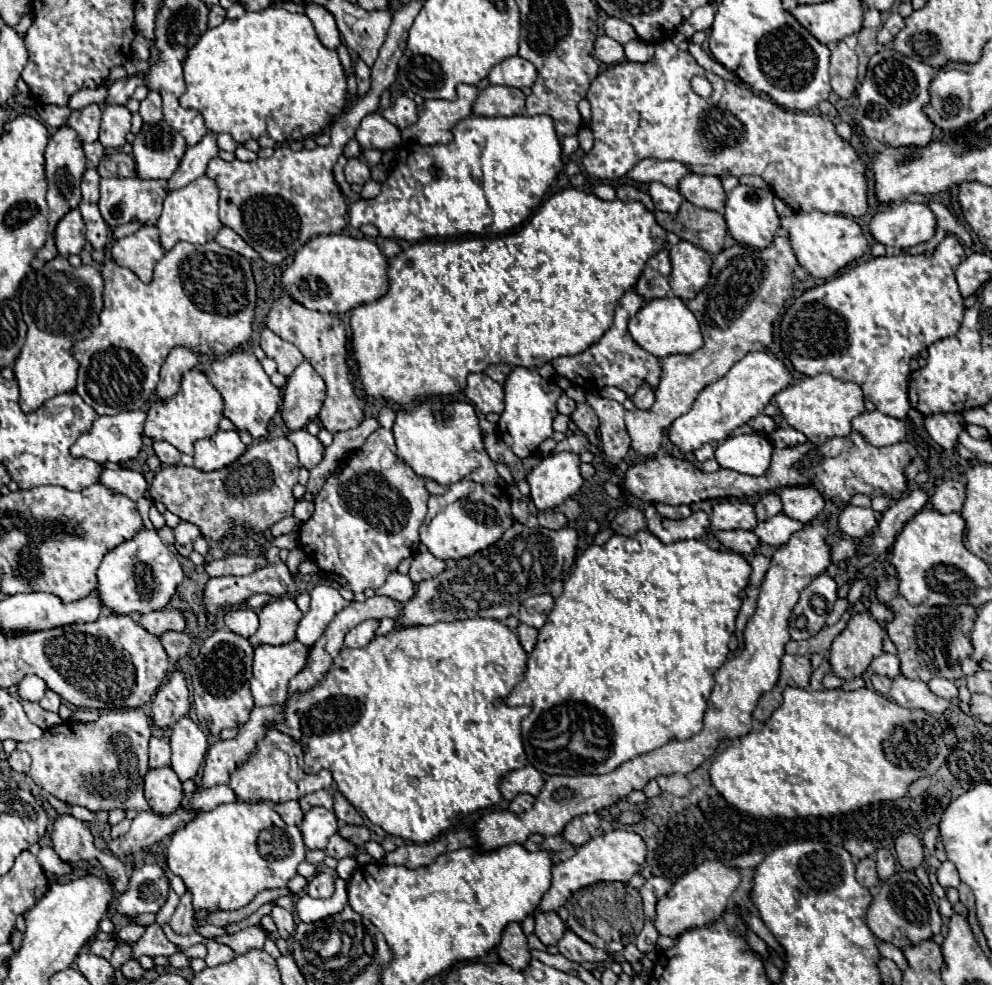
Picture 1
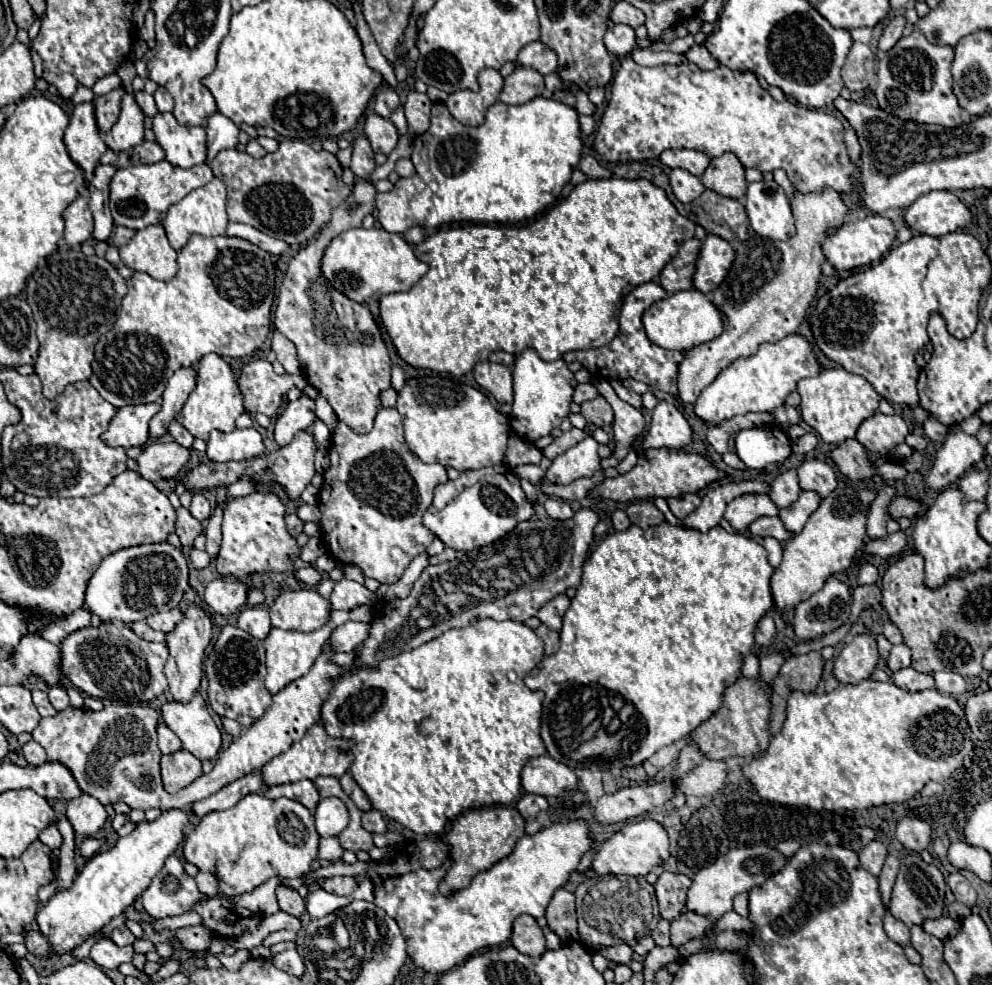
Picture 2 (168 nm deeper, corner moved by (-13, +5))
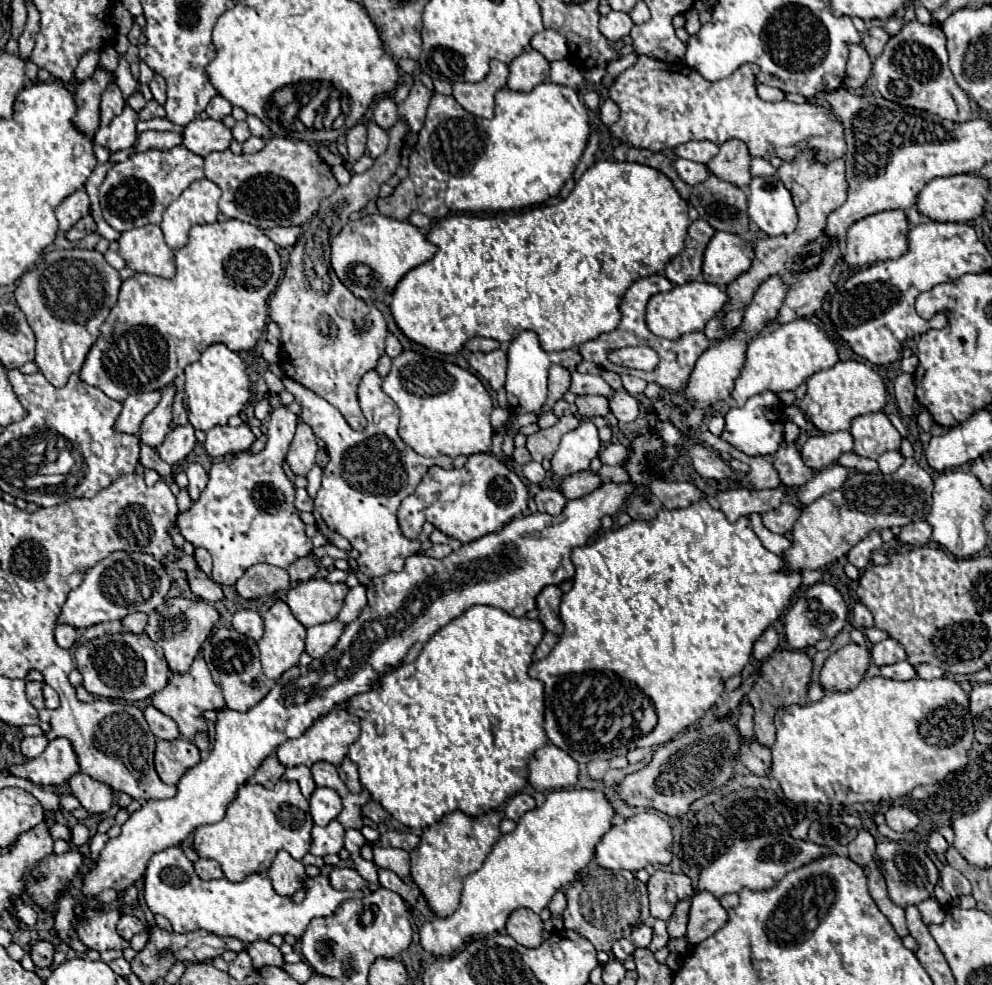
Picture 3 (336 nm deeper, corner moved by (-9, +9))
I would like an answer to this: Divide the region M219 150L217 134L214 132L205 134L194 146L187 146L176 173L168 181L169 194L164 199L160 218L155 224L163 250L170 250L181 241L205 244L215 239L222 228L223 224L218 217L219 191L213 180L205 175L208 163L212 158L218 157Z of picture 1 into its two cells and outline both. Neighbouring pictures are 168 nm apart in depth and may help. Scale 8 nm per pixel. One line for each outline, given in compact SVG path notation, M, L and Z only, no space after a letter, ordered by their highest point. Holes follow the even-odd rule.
M214 132L205 134L194 146L187 146L176 173L168 181L169 191L184 188L190 182L194 182L196 178L205 175L208 163L212 158L218 157L219 150L217 134Z
M206 175L196 178L188 186L179 190L169 191L164 199L160 218L156 223L159 231L159 240L163 250L170 250L175 244L181 241L192 244L205 244L215 239L223 224L218 217L219 191L216 184Z

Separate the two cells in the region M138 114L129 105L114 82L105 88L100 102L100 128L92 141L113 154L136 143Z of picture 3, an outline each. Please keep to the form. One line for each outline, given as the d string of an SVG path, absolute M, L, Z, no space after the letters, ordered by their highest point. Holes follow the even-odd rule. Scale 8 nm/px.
M114 82L105 88L100 102L100 126L106 126L125 108L126 97Z
M129 105L106 126L100 126L92 141L104 147L113 154L117 151L129 149L136 143L138 133L135 130L138 122L138 114Z

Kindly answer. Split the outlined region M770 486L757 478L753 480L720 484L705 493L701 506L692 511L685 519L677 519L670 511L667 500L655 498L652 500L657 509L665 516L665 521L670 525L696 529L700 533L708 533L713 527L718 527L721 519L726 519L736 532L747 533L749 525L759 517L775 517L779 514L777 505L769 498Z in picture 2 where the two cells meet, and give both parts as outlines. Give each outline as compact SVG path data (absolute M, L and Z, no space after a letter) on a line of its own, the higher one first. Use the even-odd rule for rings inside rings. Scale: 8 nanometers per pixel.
M757 478L753 480L720 484L705 493L701 506L692 511L685 519L677 519L670 511L667 500L655 498L652 500L657 509L665 516L665 521L670 525L696 529L700 533L708 533L713 527L718 527L724 519L726 507L729 502L747 493L767 493L770 486Z
M747 493L729 502L724 518L736 532L747 533L749 525L759 517L778 516L779 509L767 493Z

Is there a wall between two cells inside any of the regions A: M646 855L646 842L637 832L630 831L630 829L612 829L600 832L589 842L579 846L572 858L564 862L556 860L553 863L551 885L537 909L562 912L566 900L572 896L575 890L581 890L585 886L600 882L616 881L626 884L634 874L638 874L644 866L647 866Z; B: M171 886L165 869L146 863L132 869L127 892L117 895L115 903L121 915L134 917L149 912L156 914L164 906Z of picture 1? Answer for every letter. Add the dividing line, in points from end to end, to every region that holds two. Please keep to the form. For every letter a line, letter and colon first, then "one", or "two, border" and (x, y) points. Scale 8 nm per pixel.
A: one
B: one

